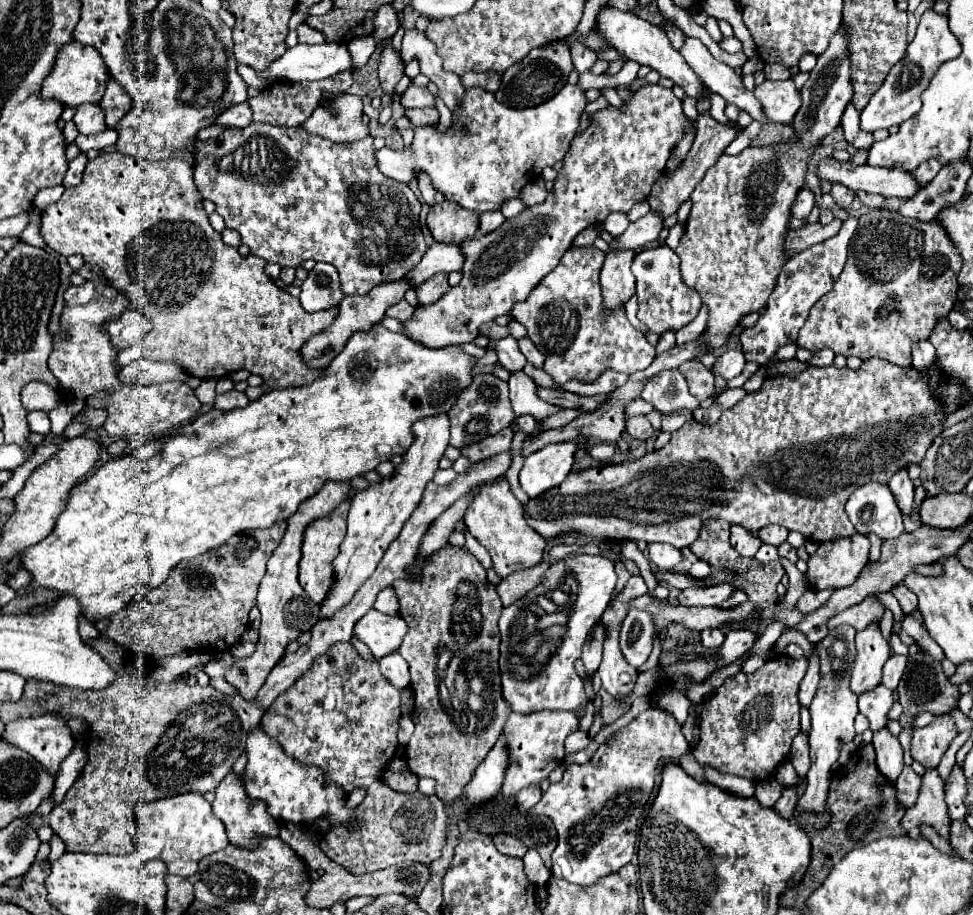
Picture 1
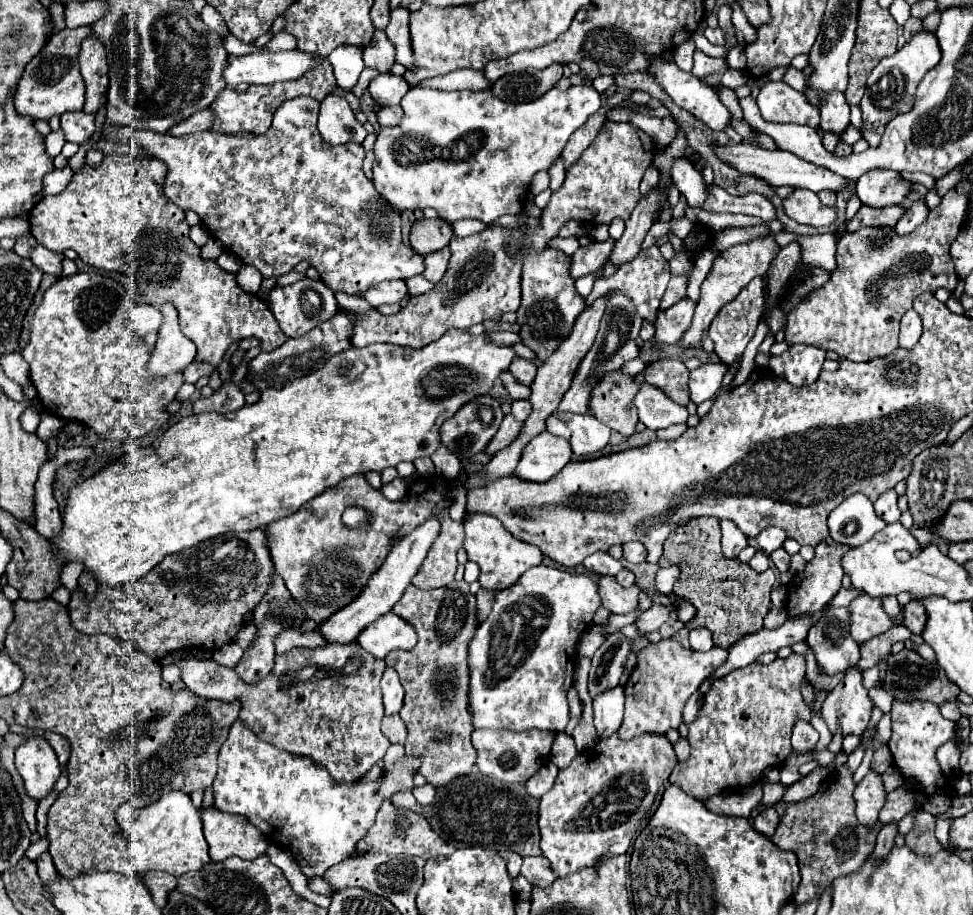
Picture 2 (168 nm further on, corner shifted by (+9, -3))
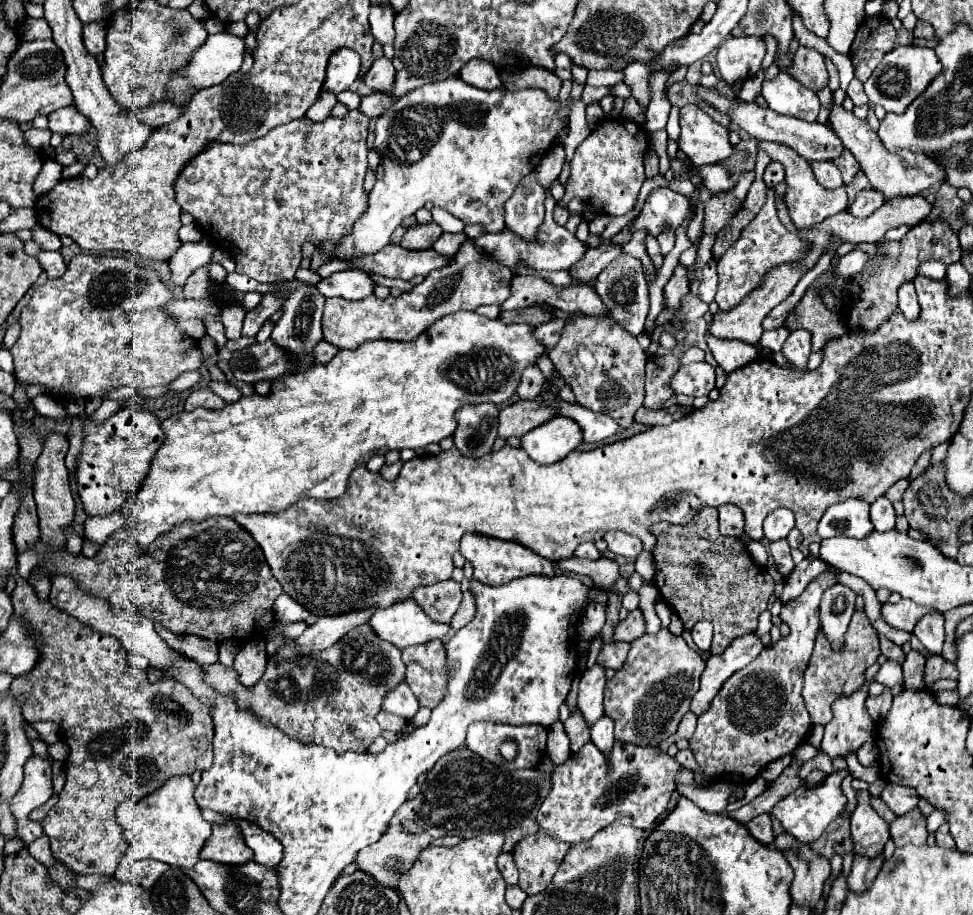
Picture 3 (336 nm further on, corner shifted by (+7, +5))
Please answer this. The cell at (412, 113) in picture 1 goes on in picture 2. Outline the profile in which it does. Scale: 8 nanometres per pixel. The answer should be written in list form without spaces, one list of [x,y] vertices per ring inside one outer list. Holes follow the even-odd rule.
[[[386,106],[376,112],[376,120],[380,126],[396,126],[402,118],[402,108],[400,106]]]

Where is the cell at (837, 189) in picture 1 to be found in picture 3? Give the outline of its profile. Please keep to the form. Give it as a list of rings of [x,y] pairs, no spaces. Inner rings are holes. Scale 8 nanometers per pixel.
[[[812,162],[810,166],[812,166],[812,172],[814,172],[814,176],[816,176],[816,180],[818,180],[820,186],[830,188],[830,190],[844,186],[842,174],[834,166],[834,162]]]

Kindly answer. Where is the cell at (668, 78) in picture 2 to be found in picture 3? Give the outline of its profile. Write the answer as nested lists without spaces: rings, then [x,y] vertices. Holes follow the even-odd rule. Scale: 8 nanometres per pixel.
[[[698,86],[698,92],[696,96],[704,102],[708,102],[710,106],[714,106],[718,112],[726,114],[730,118],[732,124],[738,124],[742,130],[746,130],[750,136],[754,138],[760,138],[760,140],[774,140],[774,142],[782,142],[782,144],[788,144],[790,148],[794,148],[796,152],[800,152],[800,156],[804,156],[806,160],[814,162],[814,160],[834,160],[840,156],[842,152],[842,144],[840,144],[840,138],[830,130],[826,128],[824,124],[820,122],[804,122],[804,120],[798,120],[798,118],[792,118],[792,116],[782,116],[782,114],[776,114],[772,112],[770,108],[762,108],[754,102],[744,102],[744,100],[728,100],[726,96],[722,96],[718,90],[714,88],[706,88],[706,86]]]

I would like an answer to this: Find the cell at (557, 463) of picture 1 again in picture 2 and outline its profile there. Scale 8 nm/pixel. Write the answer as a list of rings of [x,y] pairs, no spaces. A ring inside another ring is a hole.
[[[544,430],[522,450],[516,476],[530,482],[548,482],[570,462],[570,458],[570,444]]]

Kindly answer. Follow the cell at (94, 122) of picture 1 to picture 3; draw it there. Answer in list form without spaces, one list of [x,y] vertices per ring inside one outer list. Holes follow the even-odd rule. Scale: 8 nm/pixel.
[[[74,106],[68,108],[60,108],[58,112],[52,112],[48,116],[50,120],[50,130],[56,134],[76,134],[76,136],[84,136],[90,128],[90,122],[86,116],[80,116],[80,112],[76,112]]]

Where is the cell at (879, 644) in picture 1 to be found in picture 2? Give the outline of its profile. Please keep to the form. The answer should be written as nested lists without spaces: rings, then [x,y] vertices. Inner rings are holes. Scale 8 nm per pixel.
[[[850,668],[844,680],[824,700],[822,718],[832,734],[840,728],[842,736],[862,736],[868,726],[872,706],[868,690],[862,686],[862,672]]]

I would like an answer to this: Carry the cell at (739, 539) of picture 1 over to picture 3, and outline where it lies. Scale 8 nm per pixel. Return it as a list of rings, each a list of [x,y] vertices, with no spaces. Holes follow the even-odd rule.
[[[728,504],[728,506],[720,506],[720,532],[724,536],[732,536],[732,538],[742,538],[744,534],[744,514],[740,512],[740,508]]]

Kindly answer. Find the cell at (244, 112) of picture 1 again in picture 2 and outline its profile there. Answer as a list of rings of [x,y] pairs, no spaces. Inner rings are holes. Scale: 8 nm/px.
[[[202,110],[202,112],[194,112],[194,116],[190,116],[190,120],[182,120],[182,124],[174,124],[174,128],[170,128],[168,134],[184,136],[184,134],[192,134],[192,132],[210,130],[210,126],[212,126],[212,112]]]

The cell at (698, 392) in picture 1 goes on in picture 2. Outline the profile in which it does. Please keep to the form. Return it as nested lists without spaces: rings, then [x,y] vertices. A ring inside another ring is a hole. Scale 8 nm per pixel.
[[[658,358],[656,362],[650,362],[644,370],[644,382],[662,388],[670,400],[676,404],[686,406],[690,402],[688,398],[688,370],[682,360],[672,358]]]

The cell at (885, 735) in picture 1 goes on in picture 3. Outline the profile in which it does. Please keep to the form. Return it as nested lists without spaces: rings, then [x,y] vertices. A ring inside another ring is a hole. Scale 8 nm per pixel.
[[[858,790],[858,804],[852,812],[852,840],[856,842],[856,854],[866,854],[874,858],[884,850],[886,840],[890,838],[888,824],[872,808],[870,800],[874,796],[868,790]]]

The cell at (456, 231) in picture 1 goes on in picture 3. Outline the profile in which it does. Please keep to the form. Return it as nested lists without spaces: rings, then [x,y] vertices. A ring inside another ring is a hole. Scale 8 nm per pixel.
[[[436,222],[430,224],[414,224],[404,234],[400,246],[410,250],[428,250],[442,236],[442,228]]]

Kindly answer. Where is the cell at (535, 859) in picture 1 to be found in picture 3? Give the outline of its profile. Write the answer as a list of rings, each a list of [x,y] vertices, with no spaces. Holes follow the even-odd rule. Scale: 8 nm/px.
[[[592,742],[580,748],[564,764],[556,766],[552,774],[552,790],[538,810],[538,826],[548,836],[576,846],[588,842],[596,832],[610,826],[610,822],[628,816],[632,826],[652,830],[668,810],[670,796],[676,788],[676,772],[680,764],[666,752],[656,748],[642,748],[634,744],[614,742],[614,756],[604,756]]]

